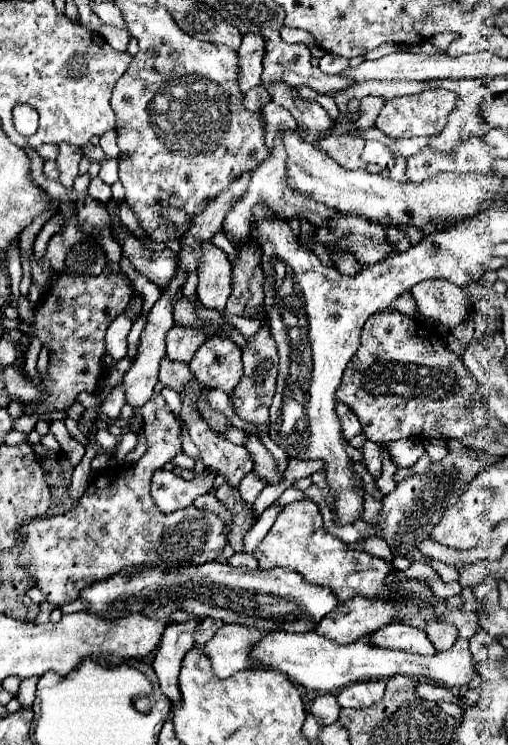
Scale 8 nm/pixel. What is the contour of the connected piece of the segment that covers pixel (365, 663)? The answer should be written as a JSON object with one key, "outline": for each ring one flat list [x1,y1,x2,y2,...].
{"outline":[[278,631,258,641,258,645,254,647,254,653,262,665,284,673,292,683,298,683,306,689,316,689,322,693,332,693,356,681,390,679,394,675,406,675,406,677,426,679,426,681,430,679,430,683,434,685,460,689,472,681,474,667,476,667,468,651,468,639,460,639,460,637,448,651,436,651,432,657,424,657,412,651,376,647,362,639,348,645,340,645,338,641,322,637,316,631,308,631,308,633]]}

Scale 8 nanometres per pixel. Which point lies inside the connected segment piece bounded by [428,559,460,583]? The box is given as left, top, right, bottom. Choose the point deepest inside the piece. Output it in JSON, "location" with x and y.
{"location":[448,574]}

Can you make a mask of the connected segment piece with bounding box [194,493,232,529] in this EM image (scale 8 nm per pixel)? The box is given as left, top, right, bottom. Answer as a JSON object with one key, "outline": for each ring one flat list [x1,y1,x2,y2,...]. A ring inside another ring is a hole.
{"outline":[[212,493,200,495,200,497,194,501,194,507,204,509,204,511,212,511,212,513,216,513,218,517,222,517,222,521,226,523,226,529,228,529,228,527,230,527,230,523,232,523,232,515,224,509,224,505,222,505,222,503,218,503,218,499,216,499]]}

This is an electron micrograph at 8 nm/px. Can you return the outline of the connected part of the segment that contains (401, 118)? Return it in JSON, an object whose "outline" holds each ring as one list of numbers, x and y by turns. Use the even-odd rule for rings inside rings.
{"outline":[[432,89,418,95,388,99,386,105,382,107,382,113,376,119,376,127,388,137,416,137,416,135,434,137,444,129,446,117,454,109,456,101,458,101,456,95,446,89]]}

